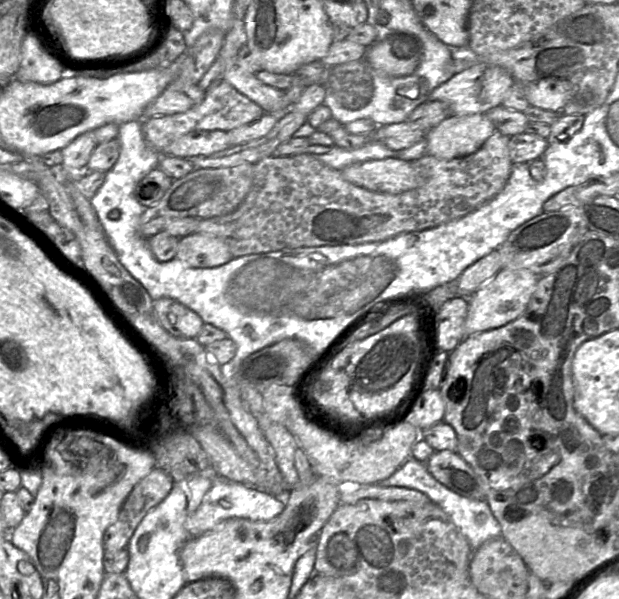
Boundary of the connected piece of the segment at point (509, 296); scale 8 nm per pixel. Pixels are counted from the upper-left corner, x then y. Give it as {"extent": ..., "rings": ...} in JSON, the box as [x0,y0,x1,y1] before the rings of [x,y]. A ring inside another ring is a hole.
{"extent":[465,269,539,337],"rings":[[[501,269],[491,280],[468,298],[465,337],[474,333],[500,328],[517,319],[526,309],[539,276],[528,269]]]}

